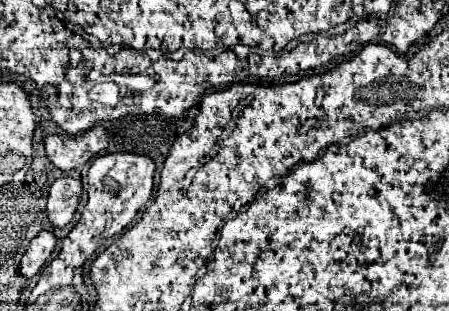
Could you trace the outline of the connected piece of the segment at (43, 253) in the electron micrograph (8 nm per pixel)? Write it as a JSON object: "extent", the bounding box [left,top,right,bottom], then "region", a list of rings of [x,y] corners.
{"extent":[21,231,57,279],"region":[[[41,231],[27,247],[23,259],[21,259],[21,275],[31,279],[39,273],[39,269],[47,263],[51,253],[55,251],[57,237],[51,231]]]}

